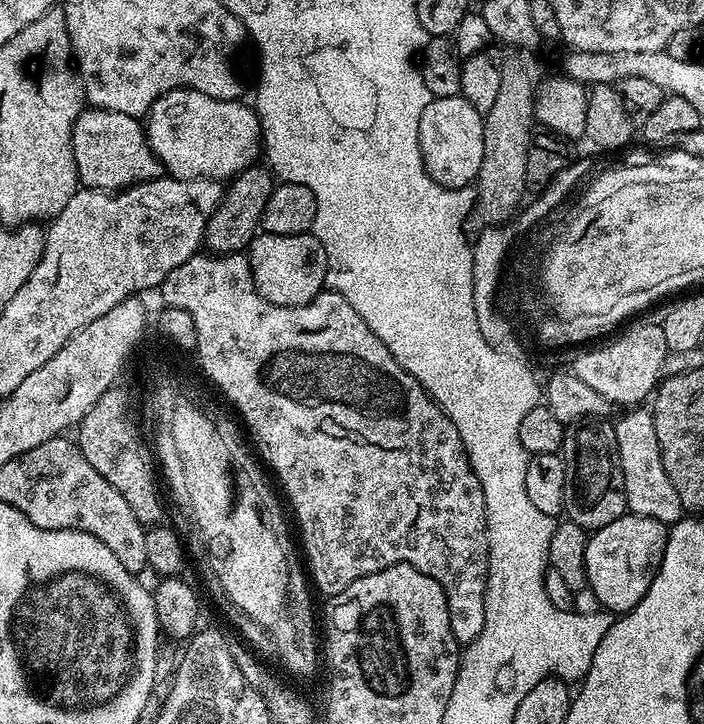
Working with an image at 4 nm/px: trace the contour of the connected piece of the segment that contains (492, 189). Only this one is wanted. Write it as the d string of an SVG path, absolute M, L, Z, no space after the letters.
M509 47L505 51L504 57L499 57L500 79L498 95L494 101L494 106L483 113L484 117L484 153L482 154L482 166L479 174L474 181L474 193L476 204L472 208L470 217L471 223L477 226L503 225L511 221L517 215L521 207L520 199L526 196L524 183L526 182L526 154L529 148L533 147L532 124L536 120L536 94L537 89L534 85L536 80L536 60L532 57L533 53L527 48Z

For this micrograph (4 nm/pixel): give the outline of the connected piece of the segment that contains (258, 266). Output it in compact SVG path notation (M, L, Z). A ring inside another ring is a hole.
M261 231L252 239L246 249L248 265L252 268L252 282L257 292L266 297L271 304L278 306L302 306L310 302L319 292L325 291L324 279L328 273L326 250L322 242L311 232L302 234L270 234Z

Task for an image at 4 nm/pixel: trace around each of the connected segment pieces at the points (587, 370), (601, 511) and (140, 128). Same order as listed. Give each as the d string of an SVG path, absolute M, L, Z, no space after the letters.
M659 323L636 324L633 328L626 329L617 340L612 340L593 352L582 353L570 364L570 371L582 378L582 382L586 382L590 390L602 394L602 398L606 398L614 406L640 406L655 393L664 372L664 360L669 355L666 334Z
M585 416L584 419L575 421L564 430L562 455L566 466L566 486L564 487L563 515L573 520L585 530L595 530L602 526L610 526L619 516L628 512L626 490L622 478L622 466L618 458L618 438L616 425L611 419L599 416Z
M85 107L74 122L72 149L76 172L84 188L114 193L144 180L157 179L162 172L160 159L148 145L145 125L135 116L118 114L114 110Z

